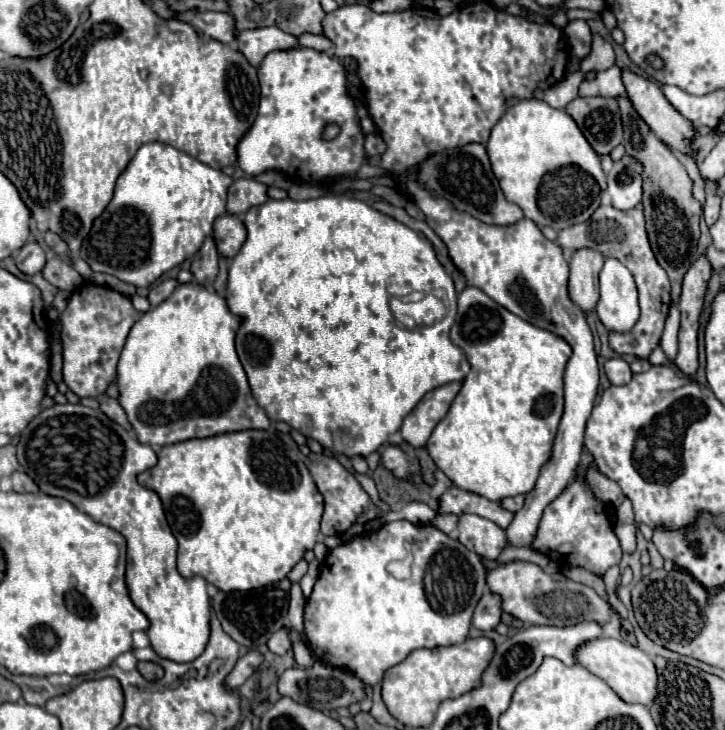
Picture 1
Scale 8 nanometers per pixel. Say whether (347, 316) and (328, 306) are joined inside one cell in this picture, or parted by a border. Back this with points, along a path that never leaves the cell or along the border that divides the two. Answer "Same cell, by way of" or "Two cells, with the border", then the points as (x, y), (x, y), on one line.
Same cell, by way of (342, 306)

